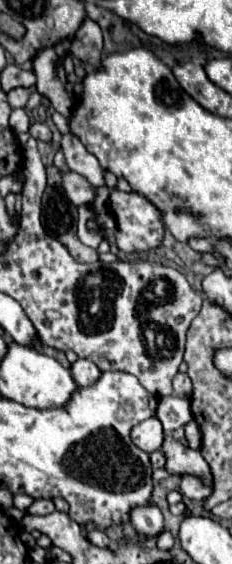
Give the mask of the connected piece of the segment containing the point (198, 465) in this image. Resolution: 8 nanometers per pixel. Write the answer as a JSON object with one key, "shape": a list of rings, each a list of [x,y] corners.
{"shape":[[[165,434],[165,440],[163,440],[159,452],[163,452],[163,456],[167,460],[165,470],[169,474],[193,474],[193,476],[199,476],[205,482],[213,480],[211,472],[209,472],[209,466],[203,460],[201,452],[183,446],[171,434]]]}

